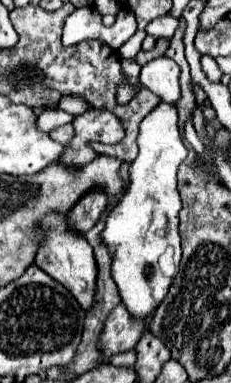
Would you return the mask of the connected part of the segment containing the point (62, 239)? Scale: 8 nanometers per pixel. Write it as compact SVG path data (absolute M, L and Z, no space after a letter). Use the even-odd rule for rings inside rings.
M52 213L46 215L44 231L46 231L46 239L42 241L36 253L36 265L44 269L48 275L52 275L52 279L62 283L86 311L92 309L92 305L96 303L96 277L98 277L92 245L84 239L84 235L72 231L66 223L66 217L62 215L52 215Z

